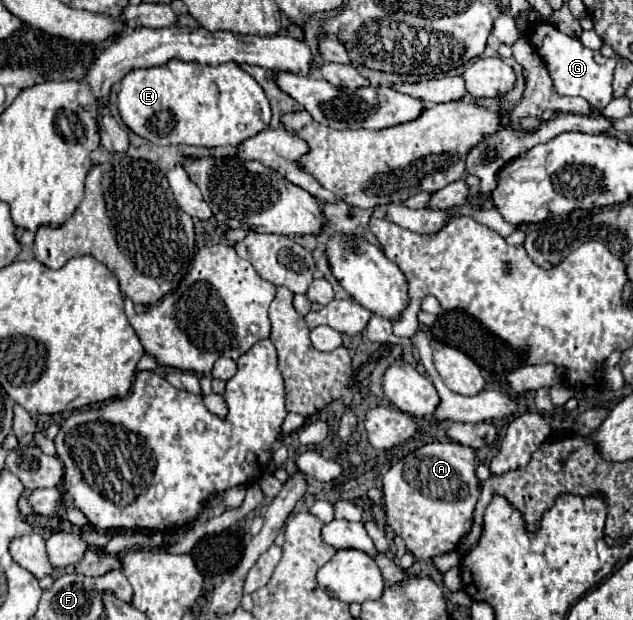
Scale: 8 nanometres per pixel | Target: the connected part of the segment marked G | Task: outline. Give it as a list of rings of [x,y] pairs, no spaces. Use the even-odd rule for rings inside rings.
[[[547,23],[533,25],[529,29],[529,39],[533,47],[539,51],[539,55],[543,57],[543,63],[549,69],[549,75],[553,77],[559,95],[571,95],[571,97],[579,95],[587,99],[591,105],[595,105],[597,109],[603,109],[613,99],[611,81],[613,81],[615,59],[603,57],[599,51],[585,47],[577,37],[569,37]]]

